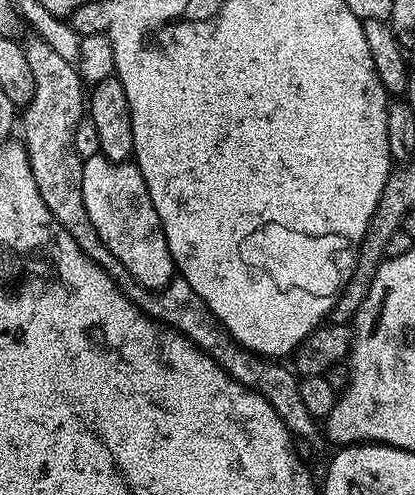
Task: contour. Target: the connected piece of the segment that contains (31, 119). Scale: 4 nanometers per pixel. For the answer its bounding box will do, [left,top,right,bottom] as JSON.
[22,41,124,279]

